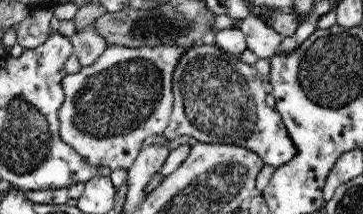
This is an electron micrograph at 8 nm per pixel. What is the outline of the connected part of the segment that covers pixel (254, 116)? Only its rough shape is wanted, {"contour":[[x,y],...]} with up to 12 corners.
{"contour":[[215,43],[172,71],[169,141],[297,150],[267,77]]}

